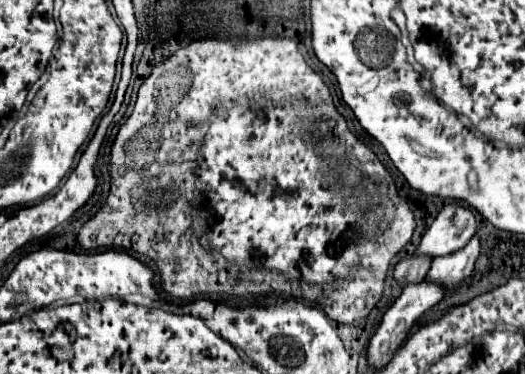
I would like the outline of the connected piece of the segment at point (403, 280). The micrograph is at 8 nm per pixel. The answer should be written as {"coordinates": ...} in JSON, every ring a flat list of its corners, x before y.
{"coordinates":[[409,255,395,265,395,279,401,285,421,281,431,269,431,261,433,261,431,255]]}

